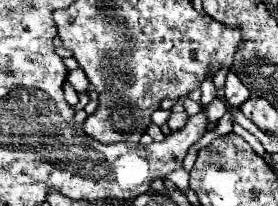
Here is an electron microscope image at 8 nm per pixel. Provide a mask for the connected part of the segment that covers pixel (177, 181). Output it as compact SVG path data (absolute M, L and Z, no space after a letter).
M180 167L180 169L172 171L170 175L166 175L166 179L172 181L178 189L188 189L188 177L190 177L190 173L184 167Z

